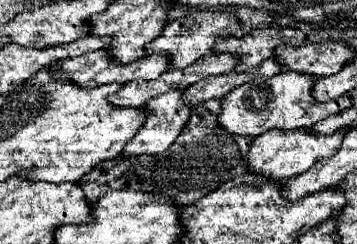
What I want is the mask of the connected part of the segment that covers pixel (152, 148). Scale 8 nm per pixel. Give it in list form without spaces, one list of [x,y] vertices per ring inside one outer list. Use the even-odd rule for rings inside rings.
[[[168,91],[144,105],[146,121],[140,131],[126,143],[120,157],[164,153],[174,143],[190,113],[190,107],[180,107],[182,93],[184,91]]]

